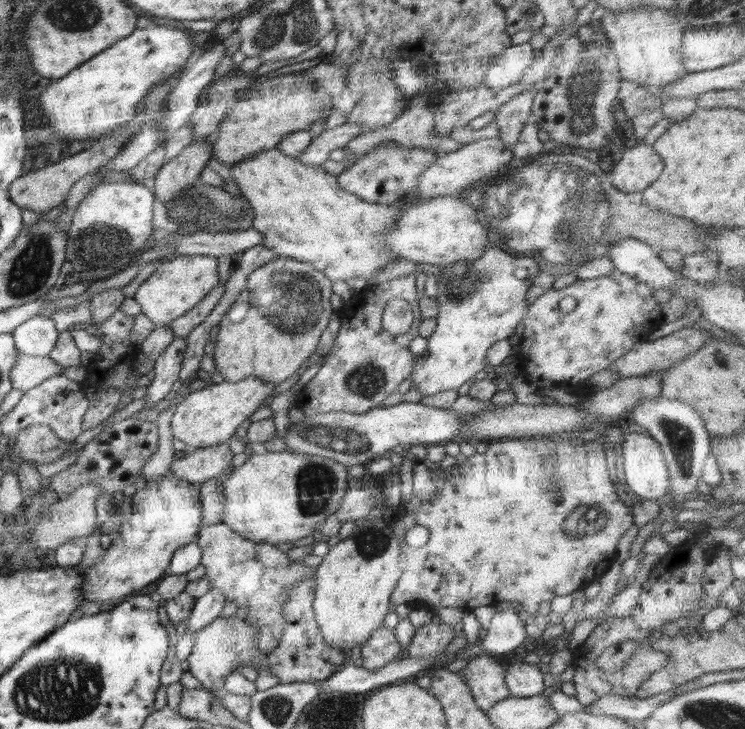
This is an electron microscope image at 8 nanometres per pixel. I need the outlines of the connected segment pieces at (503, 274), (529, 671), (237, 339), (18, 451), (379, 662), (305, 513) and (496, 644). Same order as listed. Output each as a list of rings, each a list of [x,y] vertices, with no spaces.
[[[496,246],[488,247],[480,258],[472,264],[452,264],[444,269],[443,278],[437,278],[438,304],[437,328],[427,339],[428,354],[415,355],[412,377],[413,385],[424,395],[434,395],[444,390],[456,390],[467,380],[470,380],[480,370],[493,371],[492,366],[487,363],[488,350],[499,341],[509,339],[518,322],[523,319],[527,310],[526,293],[532,287],[534,279],[540,274],[540,268],[533,257],[513,256]]]
[[[515,663],[505,671],[505,681],[512,697],[532,697],[546,688],[538,664]]]
[[[277,256],[250,274],[244,291],[235,299],[234,305],[218,324],[218,336],[214,354],[211,354],[216,370],[228,382],[238,382],[253,376],[275,386],[301,372],[317,345],[328,321],[335,312],[330,303],[333,282],[323,276],[312,264],[290,257]]]
[[[32,425],[18,433],[16,442],[13,444],[13,454],[23,460],[33,462],[57,461],[61,453],[71,448],[71,443],[64,443],[54,436],[53,430],[46,425]]]
[[[386,626],[376,629],[356,653],[362,659],[361,667],[373,671],[402,656],[401,644],[394,631]]]
[[[290,450],[267,452],[267,454],[250,453],[248,461],[234,468],[224,485],[223,522],[231,526],[238,534],[248,540],[276,545],[292,543],[312,534],[316,527],[334,514],[343,501],[349,488],[349,468],[329,458],[320,458],[313,454],[296,453]]]
[[[510,608],[502,612],[495,611],[486,626],[486,635],[479,640],[478,646],[484,652],[496,656],[518,648],[527,635],[525,623],[518,617],[517,610]]]

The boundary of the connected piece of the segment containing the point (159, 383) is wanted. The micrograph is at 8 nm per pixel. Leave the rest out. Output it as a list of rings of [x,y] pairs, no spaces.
[[[186,337],[175,338],[172,344],[157,356],[153,367],[155,377],[147,386],[146,406],[142,408],[142,412],[149,412],[150,409],[155,408],[172,390],[174,382],[179,380],[179,372],[186,348]]]

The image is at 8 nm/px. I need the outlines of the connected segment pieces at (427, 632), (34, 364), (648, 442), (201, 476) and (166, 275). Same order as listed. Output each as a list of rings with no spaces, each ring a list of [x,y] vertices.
[[[431,621],[416,631],[409,646],[408,656],[416,658],[440,655],[455,637],[454,626]]]
[[[21,352],[18,354],[10,378],[14,390],[22,390],[24,393],[44,380],[60,375],[60,370],[66,368],[54,362],[49,356],[36,357]]]
[[[628,433],[622,450],[624,478],[632,492],[648,500],[668,496],[670,477],[658,441],[650,435]]]
[[[227,442],[204,448],[192,448],[181,459],[173,459],[169,472],[189,483],[199,484],[224,474],[233,463],[233,454]]]
[[[201,254],[184,255],[162,264],[140,285],[133,300],[139,303],[141,314],[152,320],[155,326],[164,326],[200,304],[218,283],[217,257]]]

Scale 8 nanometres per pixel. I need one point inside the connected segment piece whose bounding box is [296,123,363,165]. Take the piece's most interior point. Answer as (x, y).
(317, 153)

